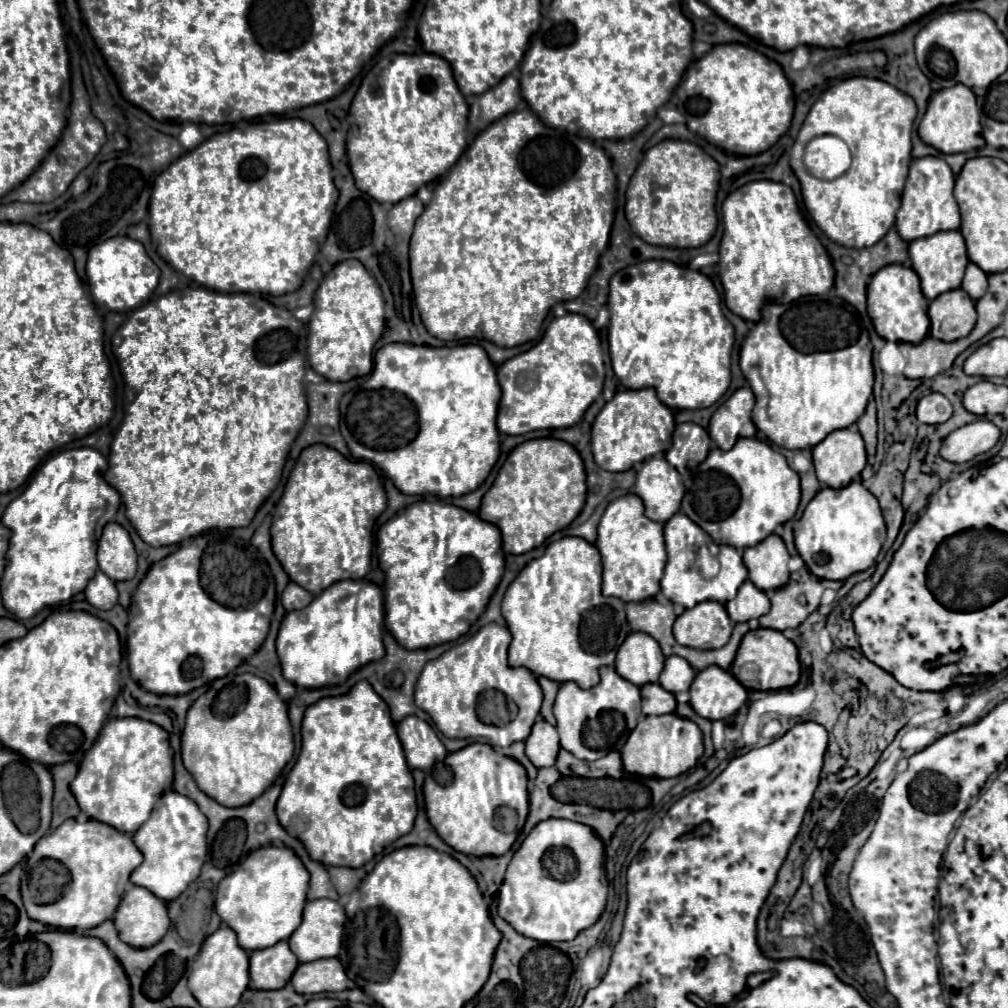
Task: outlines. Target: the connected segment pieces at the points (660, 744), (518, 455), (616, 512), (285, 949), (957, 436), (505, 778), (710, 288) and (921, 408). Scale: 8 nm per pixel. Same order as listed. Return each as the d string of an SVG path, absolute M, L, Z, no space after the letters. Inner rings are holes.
M677 714L643 716L621 750L623 768L631 774L639 774L645 778L675 778L693 768L701 754L703 734L699 726Z
M533 438L507 456L493 486L483 496L479 518L497 524L505 552L523 554L541 546L553 532L567 528L583 510L585 496L585 468L579 452L563 440Z
M635 494L613 500L601 522L595 542L603 560L603 594L621 598L623 602L639 602L659 592L659 580L667 562L663 544L663 524L653 522L643 514L643 502Z
M287 940L277 942L273 948L251 952L251 988L277 990L283 988L293 976L299 960L293 956Z
M975 420L951 432L941 446L941 458L961 464L991 450L999 442L999 428L989 420Z
M479 742L447 754L447 758L427 774L423 792L427 818L437 834L451 848L467 856L505 854L513 846L529 812L525 768L515 758L501 756L489 744ZM499 808L513 810L513 820L499 812Z
M645 260L613 274L607 300L611 314L609 354L619 382L629 390L655 388L659 400L673 410L699 410L713 406L729 388L729 364L735 342L735 330L723 316L719 304L719 294L705 274L677 266L669 260Z
M937 392L923 396L917 404L917 418L923 424L941 424L949 420L951 414L953 414L951 402L943 394L937 394Z

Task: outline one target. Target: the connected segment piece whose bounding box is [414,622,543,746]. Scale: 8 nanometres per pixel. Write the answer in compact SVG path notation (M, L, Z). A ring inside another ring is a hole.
M495 622L483 626L469 640L449 648L437 660L425 664L417 686L414 702L431 716L432 723L447 738L487 738L493 746L511 746L525 740L531 734L533 722L539 714L543 692L537 678L527 668L513 668L507 664L507 646L511 644L511 632L507 626ZM495 688L505 692L519 706L519 714L505 728L483 724L476 714L476 705L481 690Z

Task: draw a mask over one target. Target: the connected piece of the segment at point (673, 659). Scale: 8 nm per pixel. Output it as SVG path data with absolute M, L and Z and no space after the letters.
M669 656L665 660L665 668L661 672L659 684L665 690L677 694L677 692L689 690L693 678L695 678L693 668L689 668L689 664L685 664L685 660L681 660L681 656Z

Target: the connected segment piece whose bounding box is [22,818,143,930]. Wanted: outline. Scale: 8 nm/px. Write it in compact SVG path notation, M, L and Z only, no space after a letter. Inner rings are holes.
M73 818L65 820L59 828L45 834L28 855L27 864L33 866L41 858L53 858L63 862L71 872L71 884L67 892L53 904L35 904L27 898L24 890L22 901L29 918L65 930L87 930L95 928L105 920L111 920L129 882L129 874L143 862L143 856L139 848L133 844L131 836L97 820L87 820L81 824Z

